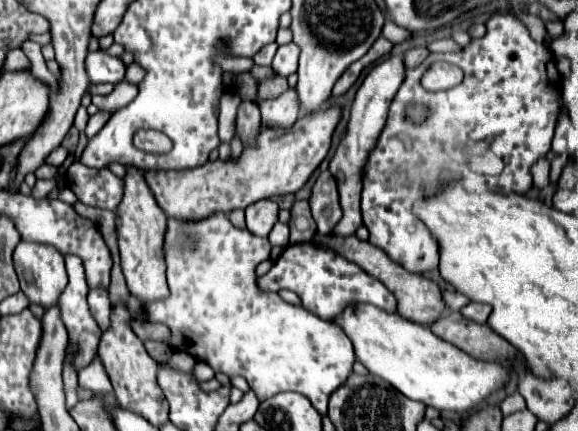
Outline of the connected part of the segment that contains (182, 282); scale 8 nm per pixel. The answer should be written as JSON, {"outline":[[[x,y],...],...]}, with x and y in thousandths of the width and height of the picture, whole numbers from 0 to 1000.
{"outline":[[[393,499],[351,513],[292,508],[285,606],[296,684],[251,712],[258,745],[292,754],[299,810],[324,814],[396,875],[420,870],[452,930],[486,907],[514,907],[562,963],[569,916],[611,861],[611,800],[580,749],[493,703],[479,680],[448,675],[441,619],[465,601],[465,582],[462,555],[403,527]]]}

